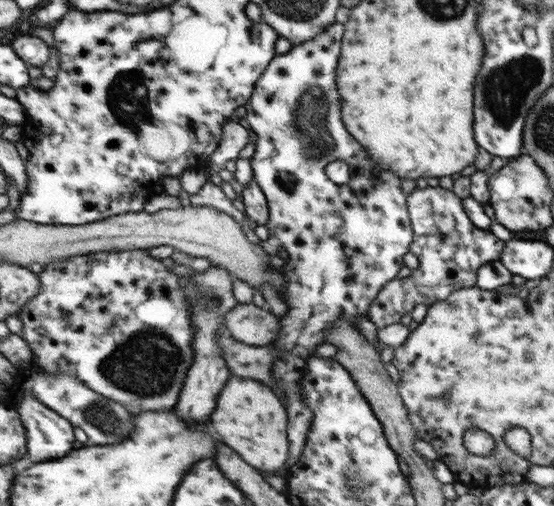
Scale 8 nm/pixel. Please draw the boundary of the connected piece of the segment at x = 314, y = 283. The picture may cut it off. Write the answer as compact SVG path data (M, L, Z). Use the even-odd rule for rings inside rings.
M333 22L316 38L291 45L287 53L277 55L277 59L269 63L269 71L261 75L261 83L257 83L251 98L243 105L249 131L255 134L254 152L248 159L252 179L263 192L268 209L265 225L268 235L267 240L261 242L261 247L269 255L277 256L278 251L287 253L287 262L280 267L286 283L277 295L288 310L285 316L279 317L280 330L276 340L269 343L280 351L280 356L271 365L269 384L285 393L289 419L293 419L293 427L289 427L289 463L285 463L285 467L299 457L305 433L308 433L309 423L312 422L312 412L300 394L300 377L307 367L308 357L315 355L317 345L325 343L324 335L335 320L357 323L360 315L368 319L368 307L373 298L385 283L395 278L404 265L401 257L411 250L412 227L409 227L410 219L407 219L407 195L399 188L399 178L389 173L386 175L387 185L375 187L371 171L373 163L369 161L367 151L345 131L339 119L339 95L335 81L343 35L344 25ZM336 159L348 167L349 181L346 184L336 185L323 172L323 167Z

